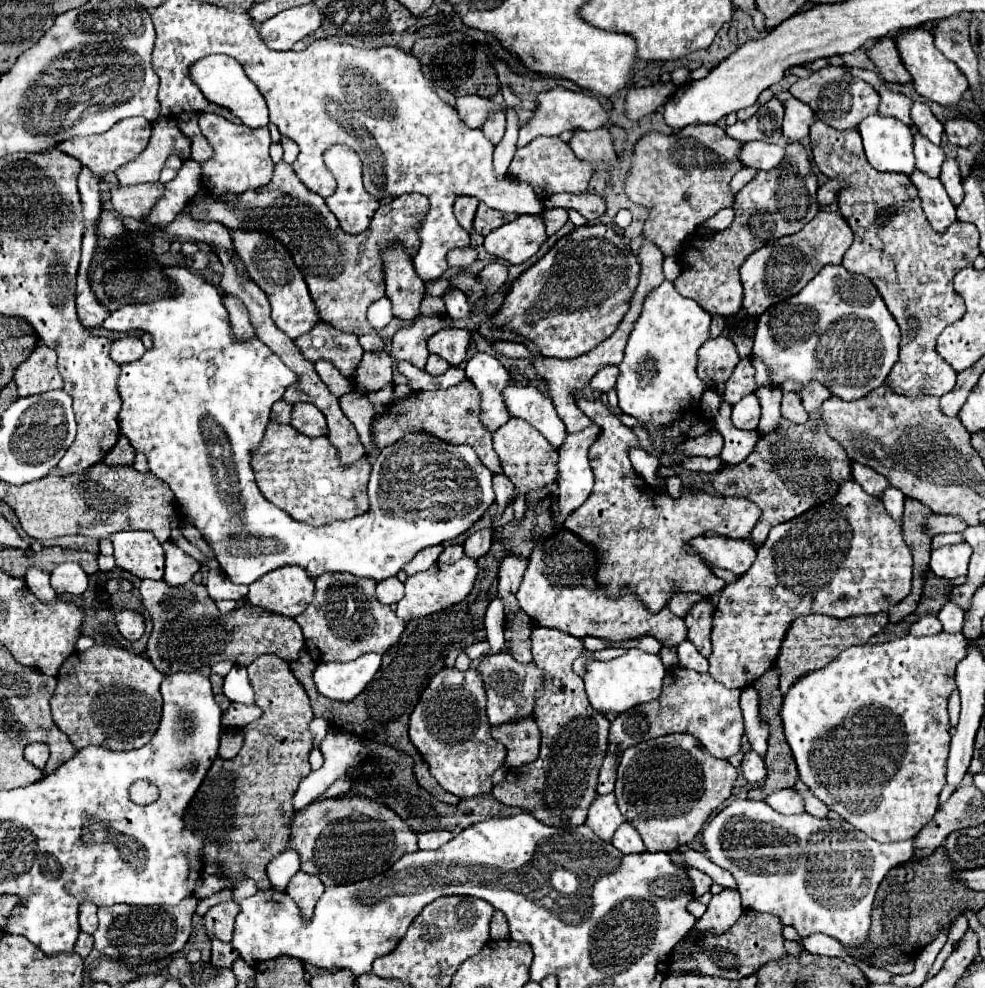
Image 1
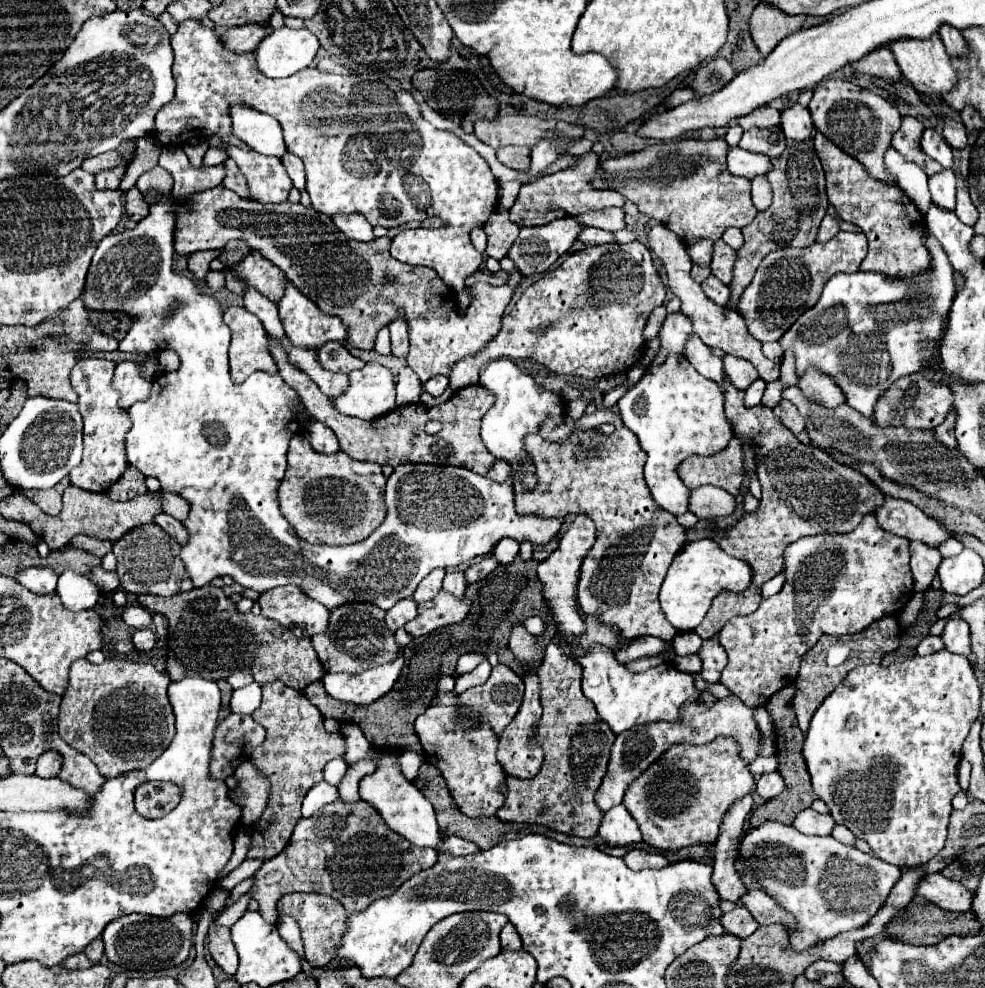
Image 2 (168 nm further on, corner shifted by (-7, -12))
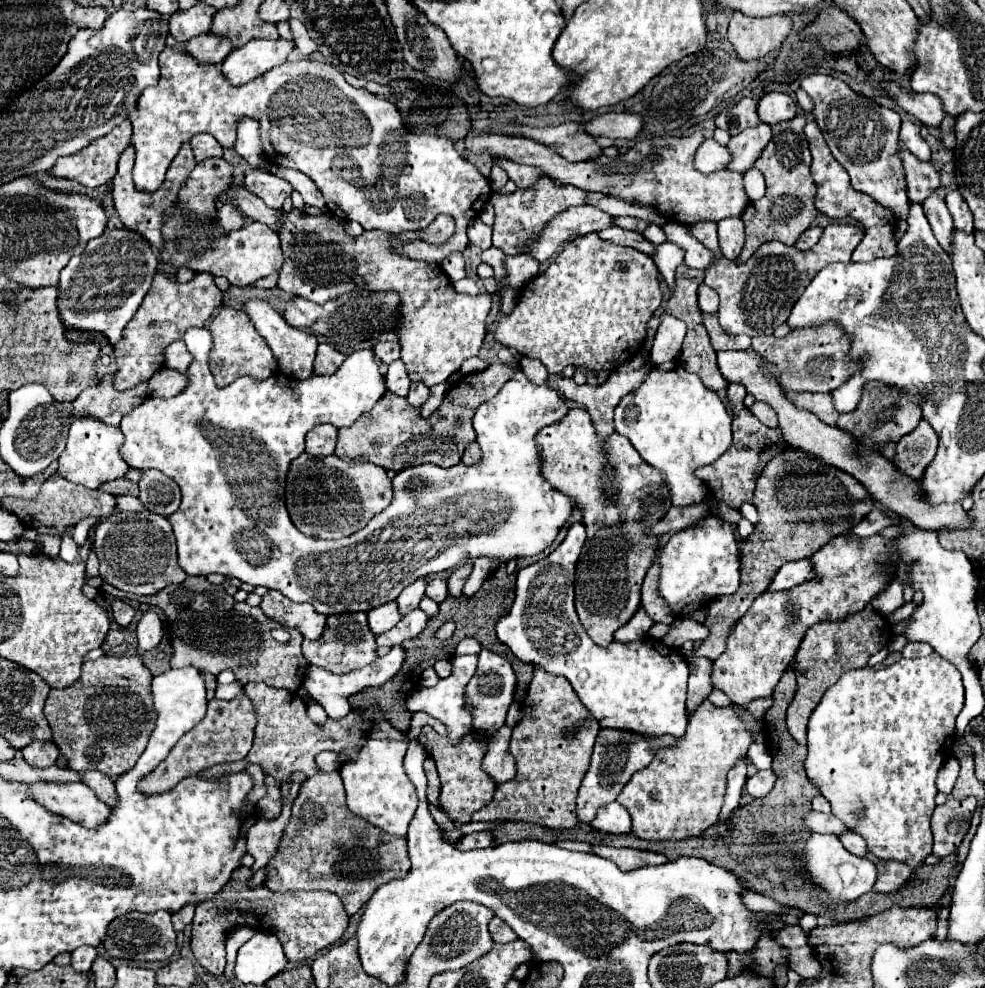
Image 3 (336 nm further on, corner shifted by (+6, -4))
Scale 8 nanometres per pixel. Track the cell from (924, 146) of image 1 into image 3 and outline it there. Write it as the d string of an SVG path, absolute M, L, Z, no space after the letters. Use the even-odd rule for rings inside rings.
M932 190L928 194L928 198L922 202L924 206L924 214L932 226L932 232L936 236L936 240L940 242L940 246L944 250L948 250L948 244L950 244L950 234L954 230L954 224L952 224L952 216L946 208L946 202L938 196L936 190Z

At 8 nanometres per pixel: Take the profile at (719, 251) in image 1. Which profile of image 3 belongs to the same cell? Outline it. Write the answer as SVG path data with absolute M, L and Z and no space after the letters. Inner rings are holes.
M796 116L790 122L772 126L772 140L754 164L766 178L766 194L764 198L750 202L750 206L746 206L744 214L740 216L746 226L746 242L736 262L746 262L758 250L760 244L770 240L794 244L816 218L816 186L810 174L810 150L804 136L804 126L804 116Z

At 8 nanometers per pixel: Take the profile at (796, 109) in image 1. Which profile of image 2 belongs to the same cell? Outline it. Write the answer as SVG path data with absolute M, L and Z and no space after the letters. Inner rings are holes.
M801 104L789 106L781 112L781 130L787 138L791 140L807 140L813 132L813 122L811 122L811 114L807 108L803 108Z

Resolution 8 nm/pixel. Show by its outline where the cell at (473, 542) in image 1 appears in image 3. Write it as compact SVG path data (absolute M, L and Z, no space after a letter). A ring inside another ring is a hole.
M466 562L464 566L456 568L450 574L450 578L448 578L448 592L450 592L450 596L460 596L462 594L462 588L464 588L470 572L472 572L472 562Z

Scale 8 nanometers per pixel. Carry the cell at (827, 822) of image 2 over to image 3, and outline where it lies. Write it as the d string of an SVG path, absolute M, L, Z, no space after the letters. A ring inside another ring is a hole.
M810 810L804 816L804 826L810 832L820 832L820 834L842 834L846 830L846 826L832 814L820 814L816 810Z

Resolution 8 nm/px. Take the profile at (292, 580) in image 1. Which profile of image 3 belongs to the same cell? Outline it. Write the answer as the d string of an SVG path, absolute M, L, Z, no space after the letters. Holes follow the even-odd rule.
M268 590L262 596L260 608L268 618L272 618L274 622L278 622L282 626L296 628L300 634L304 634L304 638L320 638L320 634L324 630L326 616L318 614L312 608L312 604L308 604L308 602L304 602L304 604L292 602L278 590Z

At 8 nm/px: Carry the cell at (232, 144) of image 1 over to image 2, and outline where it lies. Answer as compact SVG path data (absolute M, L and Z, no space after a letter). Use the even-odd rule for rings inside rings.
M211 136L209 146L223 146L229 158L237 162L239 170L247 178L251 196L257 198L257 202L269 202L269 204L287 202L293 182L287 176L281 160L277 160L275 156L257 154L253 150L225 146L219 136Z

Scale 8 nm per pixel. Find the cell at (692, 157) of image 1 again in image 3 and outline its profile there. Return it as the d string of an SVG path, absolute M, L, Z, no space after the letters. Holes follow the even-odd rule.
M470 132L464 138L466 150L482 152L488 150L492 156L504 156L520 164L530 164L540 168L546 176L572 184L588 192L602 192L616 196L624 202L638 202L640 206L650 206L658 210L668 222L678 224L696 224L696 222L720 222L730 216L740 216L744 206L748 206L748 196L744 194L742 174L724 170L714 174L702 174L694 168L694 154L704 142L702 132L692 136L658 136L644 138L626 152L610 158L598 156L584 162L570 162L562 156L556 156L552 148L546 148L530 138L522 136L504 136L504 134L476 134Z

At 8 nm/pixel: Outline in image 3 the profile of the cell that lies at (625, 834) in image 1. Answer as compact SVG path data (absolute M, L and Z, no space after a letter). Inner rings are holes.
M592 846L594 854L612 860L620 870L634 870L648 864L664 864L668 858L664 854L648 852L648 850L634 850L634 848L614 848L614 846Z

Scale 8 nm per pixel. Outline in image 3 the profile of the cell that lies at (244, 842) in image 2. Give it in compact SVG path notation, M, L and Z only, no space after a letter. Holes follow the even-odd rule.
M188 902L188 904L182 906L182 910L178 910L178 912L172 916L172 924L174 924L174 928L176 928L178 932L184 930L184 926L192 922L194 908L196 908L196 902Z

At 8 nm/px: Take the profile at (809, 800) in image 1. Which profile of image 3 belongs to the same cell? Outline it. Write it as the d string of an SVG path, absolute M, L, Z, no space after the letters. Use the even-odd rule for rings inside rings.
M846 830L846 832L840 834L838 838L840 838L842 846L844 846L846 850L850 850L852 854L856 854L856 856L864 856L864 854L866 854L866 842L864 842L864 838L858 836L856 832Z

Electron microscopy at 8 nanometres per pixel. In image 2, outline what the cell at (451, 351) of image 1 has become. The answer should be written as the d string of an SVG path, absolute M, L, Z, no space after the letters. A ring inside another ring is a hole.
M641 242L587 246L529 286L503 318L501 332L477 356L457 362L449 388L461 390L479 382L483 364L495 358L535 360L555 374L605 378L633 368L645 344L643 328L649 314L665 302L665 286Z

